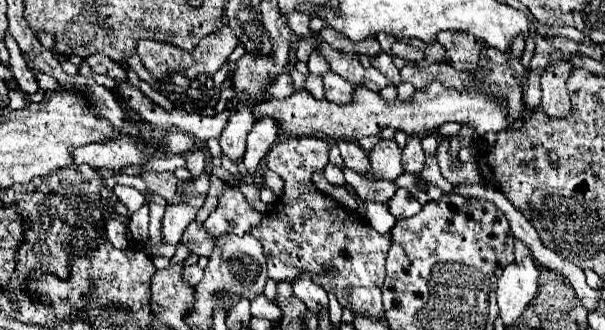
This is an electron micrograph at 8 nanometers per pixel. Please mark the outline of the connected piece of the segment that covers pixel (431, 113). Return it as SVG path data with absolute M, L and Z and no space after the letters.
M431 82L427 88L415 90L411 100L383 100L379 92L369 90L367 86L357 86L353 94L353 102L349 104L333 104L329 100L315 100L307 90L297 90L293 96L277 100L269 98L255 106L257 120L263 116L273 116L279 122L279 134L285 136L323 136L323 138L337 138L337 140L359 140L363 136L375 136L383 128L397 128L407 132L407 136L417 134L425 136L427 130L437 130L445 122L459 122L473 126L479 134L487 132L501 132L513 126L515 122L509 122L505 118L505 98L489 98L487 94L481 94L481 90L465 90L461 94L459 90L449 90L441 86L441 82Z

